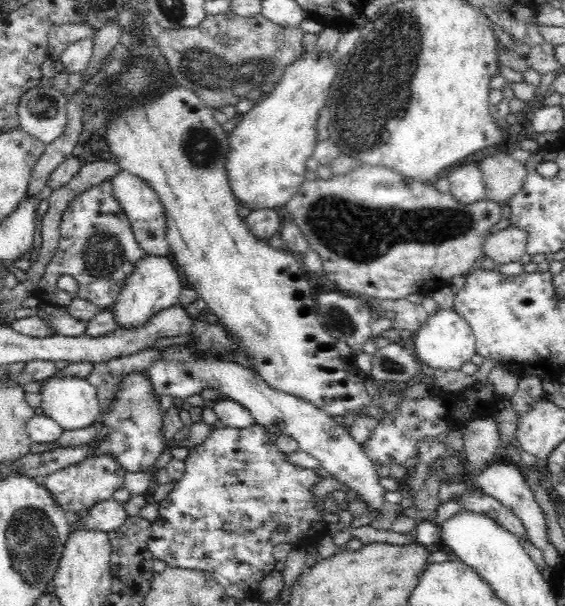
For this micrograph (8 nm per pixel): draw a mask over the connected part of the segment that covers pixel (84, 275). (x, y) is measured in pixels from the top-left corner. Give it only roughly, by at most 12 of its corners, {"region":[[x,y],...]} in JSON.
{"region":[[111,179],[69,201],[35,291],[111,309],[143,257]]}

